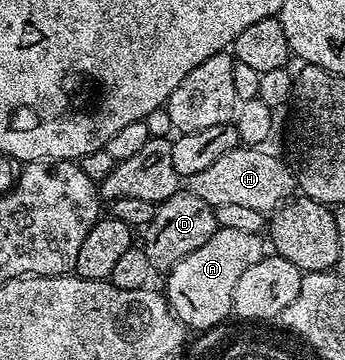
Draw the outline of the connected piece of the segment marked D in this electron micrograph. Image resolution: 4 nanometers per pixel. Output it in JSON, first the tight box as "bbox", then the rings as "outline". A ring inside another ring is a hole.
{"bbox":[143,189,218,273],"outline":[[[179,189],[171,197],[167,197],[167,201],[156,204],[156,208],[155,217],[144,228],[143,246],[147,261],[151,261],[151,265],[158,272],[165,273],[176,263],[183,261],[187,253],[195,253],[199,245],[207,245],[218,226],[214,208],[186,189]]]}

